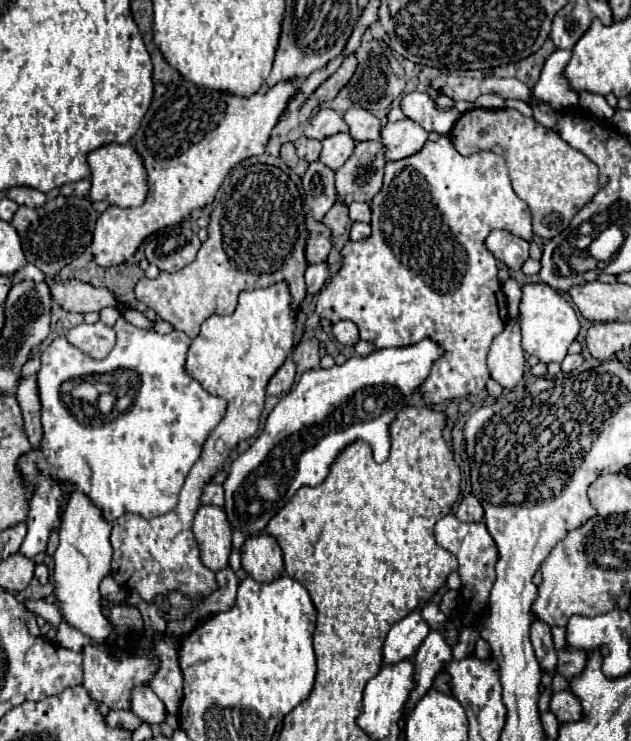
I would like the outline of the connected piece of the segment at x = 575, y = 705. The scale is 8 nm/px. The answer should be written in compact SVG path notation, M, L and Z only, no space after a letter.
M563 690L563 692L553 694L551 712L559 718L559 722L577 722L583 718L581 702L571 690Z

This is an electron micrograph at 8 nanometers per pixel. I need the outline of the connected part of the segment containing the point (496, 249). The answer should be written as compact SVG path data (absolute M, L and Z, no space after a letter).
M493 230L493 232L487 236L487 242L485 242L485 246L491 250L491 254L504 265L503 258L505 258L505 248L513 244L517 246L520 251L522 250L523 253L509 269L511 271L519 271L524 262L529 258L529 242L527 242L527 240L523 240L523 238L519 238L519 236L513 236L513 234L507 232L507 230Z

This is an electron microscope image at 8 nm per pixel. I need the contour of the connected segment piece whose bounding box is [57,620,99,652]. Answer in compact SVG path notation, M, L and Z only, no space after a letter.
M63 620L63 622L61 622L61 626L59 626L59 632L57 632L57 642L59 642L63 648L75 650L75 652L81 652L87 644L99 644L97 640L91 640L91 638L83 636L79 630L71 628L65 620Z

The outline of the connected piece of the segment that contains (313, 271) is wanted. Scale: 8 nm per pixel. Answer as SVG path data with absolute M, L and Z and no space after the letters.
M327 262L311 264L311 266L305 270L307 294L317 294L317 292L320 292L327 278L329 278L329 264L327 264Z

